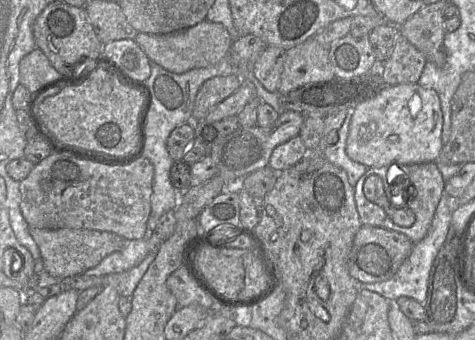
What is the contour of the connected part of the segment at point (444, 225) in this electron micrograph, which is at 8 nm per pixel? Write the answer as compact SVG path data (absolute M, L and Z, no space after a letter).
M443 194L427 235L421 241L414 243L411 254L403 262L399 270L392 278L387 281L376 283L360 283L361 289L367 289L376 292L390 301L396 301L402 296L410 297L425 307L431 267L438 254L438 251L446 241L449 231L452 227L452 213L456 210L453 208L453 199L454 198L448 194Z

